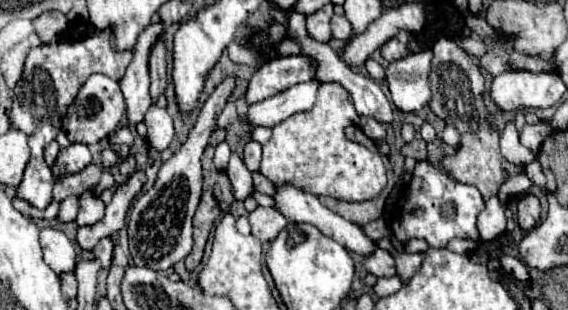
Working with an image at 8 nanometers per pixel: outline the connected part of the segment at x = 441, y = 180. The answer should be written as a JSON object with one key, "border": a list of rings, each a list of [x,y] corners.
{"border":[[[418,160],[410,184],[400,192],[400,198],[398,198],[398,202],[396,202],[396,206],[394,206],[392,214],[390,214],[390,230],[392,230],[394,238],[400,240],[404,246],[406,246],[408,240],[420,238],[420,240],[426,240],[428,244],[432,244],[434,248],[444,248],[452,238],[478,240],[480,236],[478,236],[478,230],[476,230],[476,216],[482,210],[484,210],[484,200],[482,200],[482,196],[480,196],[476,186],[456,182],[444,170],[432,166],[428,160]]]}

